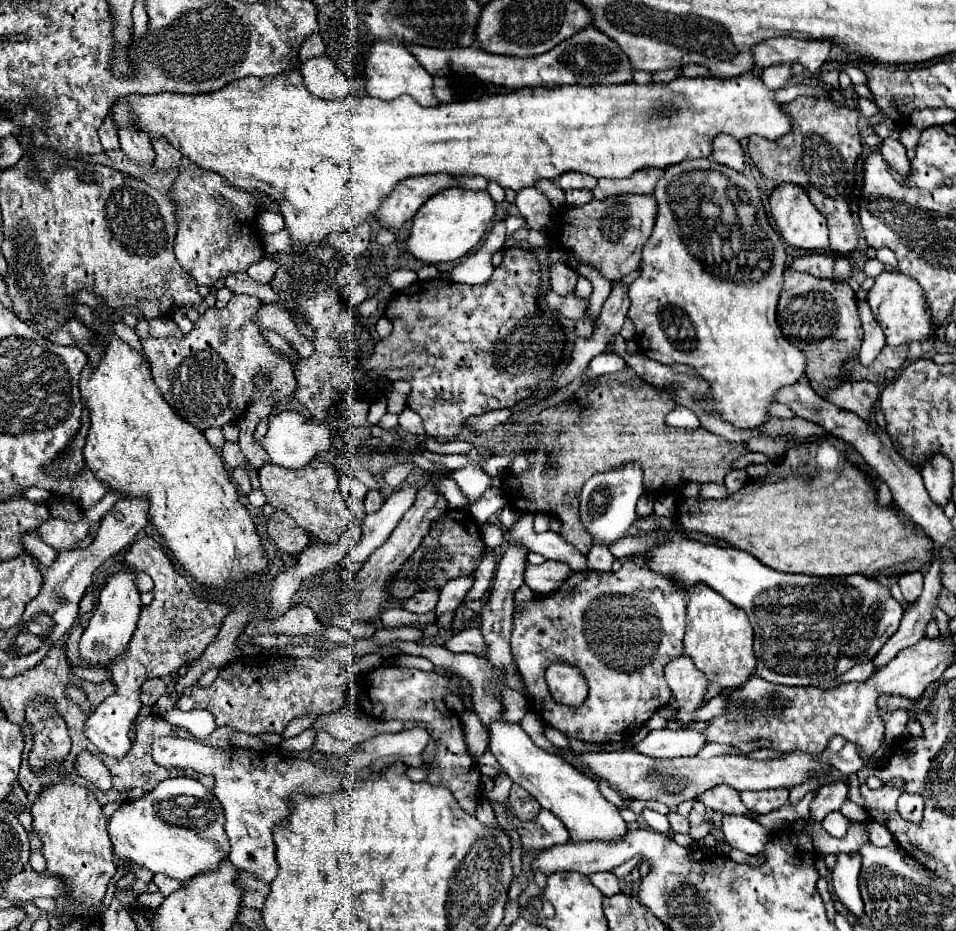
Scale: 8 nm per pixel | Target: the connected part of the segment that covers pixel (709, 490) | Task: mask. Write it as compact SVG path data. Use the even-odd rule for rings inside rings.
M702 484L700 488L700 496L702 498L724 498L726 496L726 490L722 484Z

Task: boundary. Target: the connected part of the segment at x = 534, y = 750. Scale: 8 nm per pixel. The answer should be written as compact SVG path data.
M494 718L488 724L488 732L490 732L490 752L496 756L504 772L516 784L526 788L542 804L542 808L548 808L550 812L554 812L562 820L562 824L568 828L570 838L574 842L618 840L618 836L628 832L626 822L618 814L618 808L612 806L600 794L598 784L586 778L576 768L572 768L572 764L568 764L562 756L540 750L518 722Z

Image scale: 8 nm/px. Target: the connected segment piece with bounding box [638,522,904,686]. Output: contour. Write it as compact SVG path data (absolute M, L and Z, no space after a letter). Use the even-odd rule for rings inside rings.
M642 522L638 536L648 536L658 530L666 534L668 542L644 554L650 568L672 576L678 584L686 584L686 588L704 582L734 606L742 608L754 628L756 674L768 682L818 686L828 678L834 680L854 664L872 660L884 642L898 630L904 608L892 598L890 588L874 578L862 574L806 576L778 572L744 550L688 540L684 534L670 532L654 522ZM816 632L820 632L820 636L814 636ZM836 634L846 636L838 638ZM850 642L854 648L850 648L848 654L846 648Z

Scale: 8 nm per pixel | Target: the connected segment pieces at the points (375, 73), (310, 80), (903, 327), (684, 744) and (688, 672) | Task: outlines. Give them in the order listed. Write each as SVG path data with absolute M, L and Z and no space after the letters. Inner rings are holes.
M374 42L364 56L364 82L368 96L376 96L380 100L394 100L402 94L410 94L422 106L438 104L432 94L432 76L402 44L394 46L392 42Z
M316 56L300 64L306 88L324 100L336 100L350 94L348 78L336 68L328 56Z
M882 272L876 276L874 286L868 290L866 302L870 304L876 322L884 330L888 346L910 344L912 340L922 340L932 334L932 320L922 300L922 288L918 288L918 282L910 276L904 276L900 272Z
M650 730L642 742L630 742L628 748L650 758L676 758L694 756L704 740L698 730Z
M678 656L678 658L670 660L664 668L664 674L666 674L666 682L672 690L672 696L676 698L674 704L680 710L678 720L688 726L692 722L690 714L704 700L704 694L708 688L708 678L694 666L690 656Z

